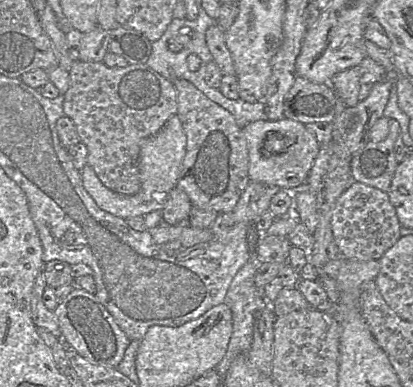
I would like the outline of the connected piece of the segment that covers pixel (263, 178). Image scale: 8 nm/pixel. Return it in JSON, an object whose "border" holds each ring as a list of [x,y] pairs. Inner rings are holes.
{"border":[[[286,117],[277,121],[258,120],[242,127],[242,133],[247,142],[250,181],[278,186],[280,189],[291,192],[294,192],[295,189],[306,182],[321,144],[317,141],[314,133],[307,129],[305,124]],[[269,132],[277,132],[282,137],[290,138],[290,141],[295,137],[295,142],[281,153],[266,156],[263,154],[263,148]]]}

